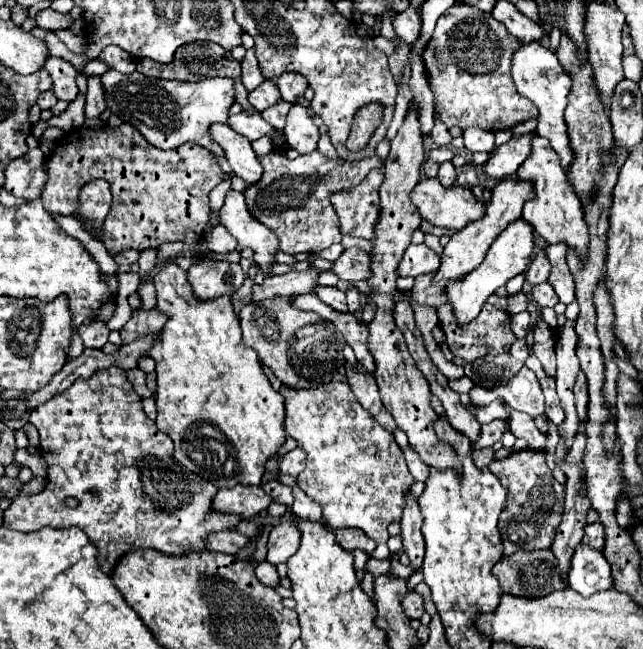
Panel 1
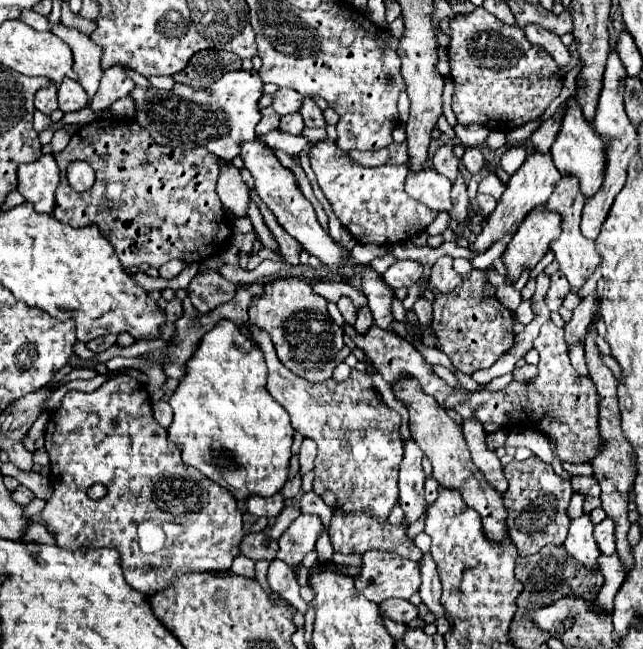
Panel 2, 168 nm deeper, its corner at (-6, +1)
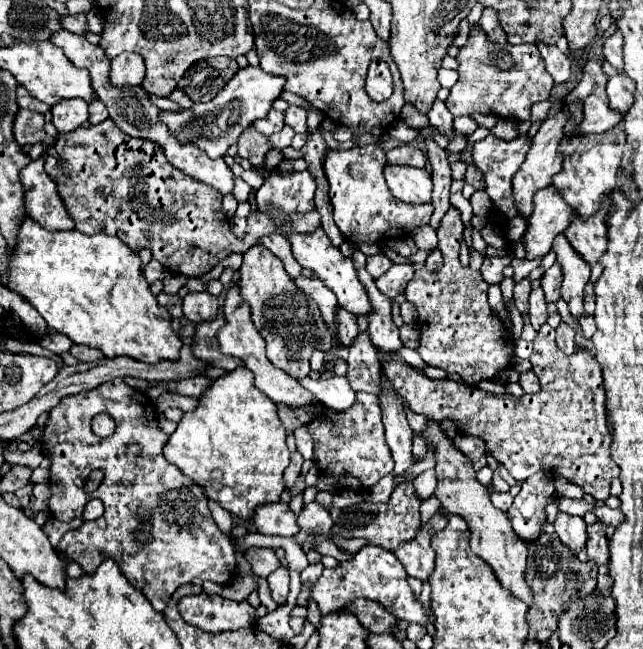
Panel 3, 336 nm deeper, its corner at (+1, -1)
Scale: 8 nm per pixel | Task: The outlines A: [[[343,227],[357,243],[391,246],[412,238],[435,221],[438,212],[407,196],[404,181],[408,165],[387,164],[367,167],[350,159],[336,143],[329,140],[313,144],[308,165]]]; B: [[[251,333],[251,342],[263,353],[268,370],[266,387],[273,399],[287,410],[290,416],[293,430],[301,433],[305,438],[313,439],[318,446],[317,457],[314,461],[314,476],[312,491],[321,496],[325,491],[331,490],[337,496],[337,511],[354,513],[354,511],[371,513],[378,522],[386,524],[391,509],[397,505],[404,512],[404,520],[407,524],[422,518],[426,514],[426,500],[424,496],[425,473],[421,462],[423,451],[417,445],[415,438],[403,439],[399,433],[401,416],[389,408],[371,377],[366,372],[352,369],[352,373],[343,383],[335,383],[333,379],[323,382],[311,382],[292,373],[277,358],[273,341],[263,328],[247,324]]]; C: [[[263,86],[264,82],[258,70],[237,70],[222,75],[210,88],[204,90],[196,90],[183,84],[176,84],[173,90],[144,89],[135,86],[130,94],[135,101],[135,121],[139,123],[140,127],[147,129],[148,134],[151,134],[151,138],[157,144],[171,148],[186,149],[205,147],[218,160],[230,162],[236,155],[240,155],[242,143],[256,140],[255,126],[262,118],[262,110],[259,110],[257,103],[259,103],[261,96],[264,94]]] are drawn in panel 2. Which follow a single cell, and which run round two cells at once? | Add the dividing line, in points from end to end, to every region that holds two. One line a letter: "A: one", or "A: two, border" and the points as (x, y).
A: one
B: two, border (404, 439), (397, 473), (398, 504)
C: one

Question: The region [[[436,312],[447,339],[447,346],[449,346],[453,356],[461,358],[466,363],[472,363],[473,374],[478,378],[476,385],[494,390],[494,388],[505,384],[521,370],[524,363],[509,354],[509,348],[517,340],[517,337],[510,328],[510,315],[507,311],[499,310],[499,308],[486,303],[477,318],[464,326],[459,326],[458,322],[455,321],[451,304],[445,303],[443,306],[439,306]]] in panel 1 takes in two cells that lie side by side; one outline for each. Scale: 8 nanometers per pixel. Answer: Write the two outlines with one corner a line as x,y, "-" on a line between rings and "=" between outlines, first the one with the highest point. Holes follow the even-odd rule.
445,303
443,306
439,306
436,312
444,336
447,339
449,350
451,350
453,356
461,358
466,363
472,363
474,360
486,355
509,353
509,348
517,340
510,328
510,315
507,311
499,310
491,304
486,303
486,305
483,305
477,318
464,326
459,326
458,322
455,321
451,304
=
509,353
486,355
474,360
473,374
477,376
476,385
494,390
515,376
524,365

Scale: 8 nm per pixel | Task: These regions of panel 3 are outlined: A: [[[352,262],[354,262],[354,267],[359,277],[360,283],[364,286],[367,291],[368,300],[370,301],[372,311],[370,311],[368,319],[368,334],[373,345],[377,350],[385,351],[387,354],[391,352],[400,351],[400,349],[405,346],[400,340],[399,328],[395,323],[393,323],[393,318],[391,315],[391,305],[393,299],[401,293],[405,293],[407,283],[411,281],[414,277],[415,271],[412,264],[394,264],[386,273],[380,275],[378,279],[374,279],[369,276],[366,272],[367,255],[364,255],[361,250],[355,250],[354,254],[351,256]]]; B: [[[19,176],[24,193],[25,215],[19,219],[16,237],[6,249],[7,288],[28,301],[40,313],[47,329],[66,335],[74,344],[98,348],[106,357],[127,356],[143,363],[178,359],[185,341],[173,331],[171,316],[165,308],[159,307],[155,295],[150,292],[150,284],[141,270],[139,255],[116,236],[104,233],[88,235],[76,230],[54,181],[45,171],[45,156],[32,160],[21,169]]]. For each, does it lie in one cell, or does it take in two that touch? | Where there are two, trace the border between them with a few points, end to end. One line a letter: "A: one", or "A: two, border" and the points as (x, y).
A: two, border (375, 280), (375, 286), (392, 300)
B: two, border (25, 214), (49, 230), (74, 228)

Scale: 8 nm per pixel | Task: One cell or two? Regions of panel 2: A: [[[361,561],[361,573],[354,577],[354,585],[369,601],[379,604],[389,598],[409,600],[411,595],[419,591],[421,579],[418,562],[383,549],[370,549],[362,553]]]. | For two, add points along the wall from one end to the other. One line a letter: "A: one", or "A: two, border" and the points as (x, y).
A: one

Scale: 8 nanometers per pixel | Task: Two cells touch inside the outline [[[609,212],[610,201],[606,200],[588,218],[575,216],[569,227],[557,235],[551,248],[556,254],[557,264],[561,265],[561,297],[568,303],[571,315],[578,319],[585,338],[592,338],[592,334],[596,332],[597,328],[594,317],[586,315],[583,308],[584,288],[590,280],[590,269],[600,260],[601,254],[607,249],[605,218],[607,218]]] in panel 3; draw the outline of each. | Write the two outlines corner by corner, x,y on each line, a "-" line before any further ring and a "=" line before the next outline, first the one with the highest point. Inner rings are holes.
606,200
588,218
575,216
564,230
568,242
581,257
594,266
607,249
607,228
605,218
610,212
610,201
=
564,232
554,239
551,250
556,254
557,264
561,265
561,297
568,303
571,315
578,319
583,337
592,338
597,329
595,320
586,315
583,308
584,288
589,283
592,266
573,249

